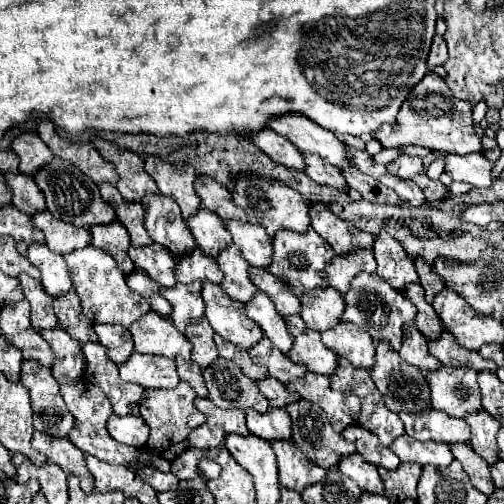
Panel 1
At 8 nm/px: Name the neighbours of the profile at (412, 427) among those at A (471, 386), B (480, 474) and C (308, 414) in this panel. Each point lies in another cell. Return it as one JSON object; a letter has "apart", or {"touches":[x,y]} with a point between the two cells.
{"A":{"touches":[447,413]},"B":{"touches":[459,442]},"C":"apart"}

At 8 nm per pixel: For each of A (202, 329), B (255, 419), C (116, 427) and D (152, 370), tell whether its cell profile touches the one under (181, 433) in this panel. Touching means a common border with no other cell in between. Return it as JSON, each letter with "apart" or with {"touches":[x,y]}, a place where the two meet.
{"A":"apart","B":"apart","C":{"touches":[148,428]},"D":{"touches":[163,388]}}

